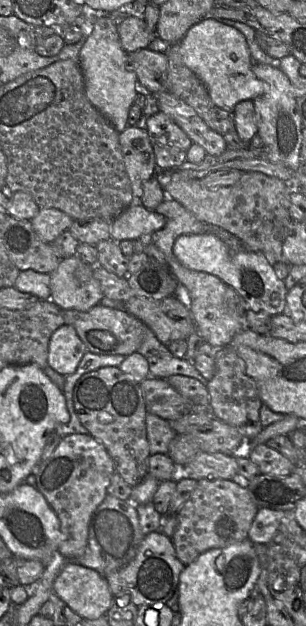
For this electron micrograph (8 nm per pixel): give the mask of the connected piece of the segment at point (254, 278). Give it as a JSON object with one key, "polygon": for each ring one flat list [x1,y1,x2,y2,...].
{"polygon":[[214,232,183,234,176,239,173,251,185,267,215,275,232,287,241,296,248,310,265,312,271,316,287,314,288,288,284,280,277,276,264,253,248,249,232,251,228,243]]}

